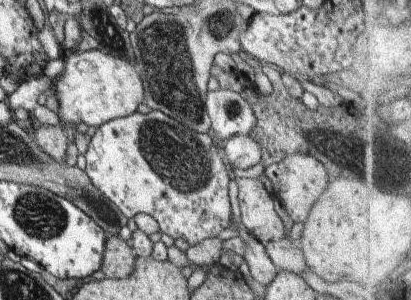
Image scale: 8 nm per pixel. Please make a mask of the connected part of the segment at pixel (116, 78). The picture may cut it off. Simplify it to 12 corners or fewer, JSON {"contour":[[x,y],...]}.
{"contour":[[69,51],[54,85],[65,127],[100,127],[144,102],[136,65]]}

